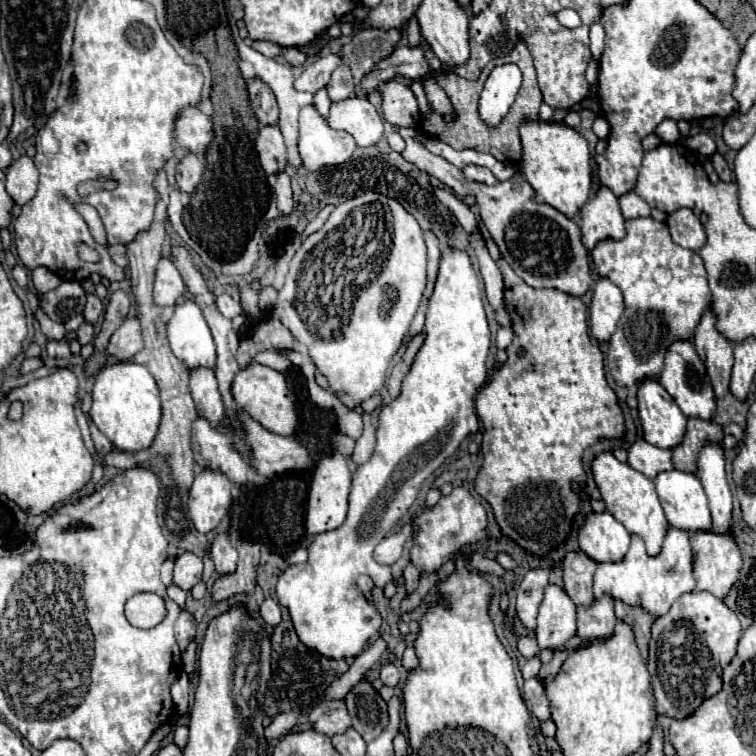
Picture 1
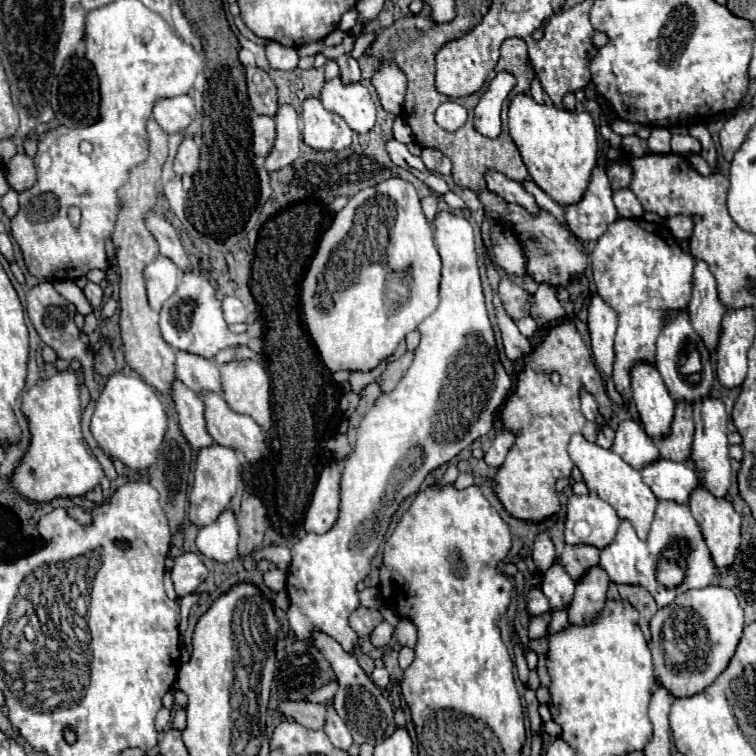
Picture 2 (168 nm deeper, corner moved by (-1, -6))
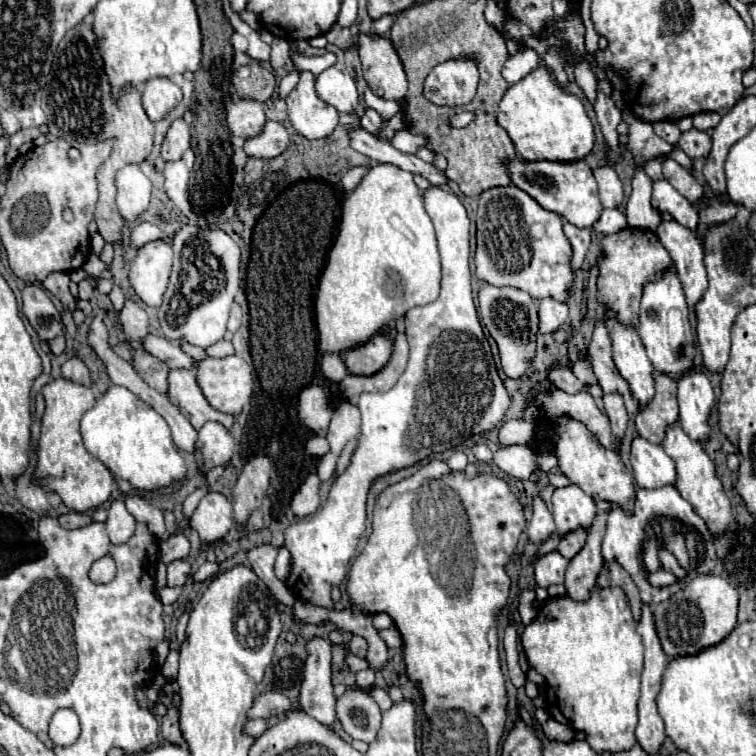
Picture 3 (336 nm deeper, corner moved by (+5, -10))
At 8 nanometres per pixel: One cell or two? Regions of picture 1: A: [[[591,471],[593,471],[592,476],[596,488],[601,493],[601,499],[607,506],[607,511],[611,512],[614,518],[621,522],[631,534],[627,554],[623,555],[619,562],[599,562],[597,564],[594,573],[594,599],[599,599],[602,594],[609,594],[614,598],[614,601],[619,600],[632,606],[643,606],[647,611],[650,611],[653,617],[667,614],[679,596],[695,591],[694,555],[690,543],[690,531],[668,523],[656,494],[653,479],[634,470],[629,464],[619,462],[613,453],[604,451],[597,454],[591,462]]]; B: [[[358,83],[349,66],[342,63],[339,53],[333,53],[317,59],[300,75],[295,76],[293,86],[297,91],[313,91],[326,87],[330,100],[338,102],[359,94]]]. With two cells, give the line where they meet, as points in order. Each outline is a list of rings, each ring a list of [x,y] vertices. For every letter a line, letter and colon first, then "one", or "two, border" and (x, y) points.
A: two, border (668, 523), (662, 544), (655, 554), (649, 554), (641, 539), (635, 533), (631, 534)
B: two, border (342, 63), (330, 74), (325, 84), (326, 86)

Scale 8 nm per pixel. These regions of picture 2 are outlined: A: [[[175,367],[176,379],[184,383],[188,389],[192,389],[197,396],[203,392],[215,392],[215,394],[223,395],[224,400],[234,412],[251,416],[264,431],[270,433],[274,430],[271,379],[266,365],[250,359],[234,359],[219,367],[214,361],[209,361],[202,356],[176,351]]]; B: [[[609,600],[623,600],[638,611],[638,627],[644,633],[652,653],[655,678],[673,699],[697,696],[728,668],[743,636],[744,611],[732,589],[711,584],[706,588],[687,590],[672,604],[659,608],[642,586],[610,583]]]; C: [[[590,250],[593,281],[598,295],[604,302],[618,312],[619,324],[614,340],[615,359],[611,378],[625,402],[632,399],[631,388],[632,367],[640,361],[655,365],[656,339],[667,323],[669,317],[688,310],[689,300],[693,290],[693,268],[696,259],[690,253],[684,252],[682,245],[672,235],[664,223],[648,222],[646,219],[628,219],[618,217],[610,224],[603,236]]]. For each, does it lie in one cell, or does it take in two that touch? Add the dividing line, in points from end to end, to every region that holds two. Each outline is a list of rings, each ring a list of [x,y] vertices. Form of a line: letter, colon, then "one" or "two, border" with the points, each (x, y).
A: two, border (220, 367), (220, 385), (223, 394)
B: two, border (659, 609), (649, 622), (649, 642)
C: one

